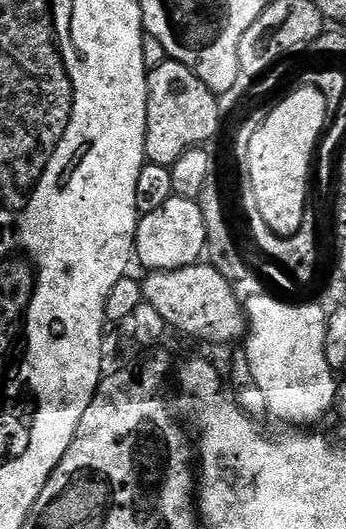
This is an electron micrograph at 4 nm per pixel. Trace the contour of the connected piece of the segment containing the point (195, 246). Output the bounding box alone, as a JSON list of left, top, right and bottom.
[134,198,207,271]

